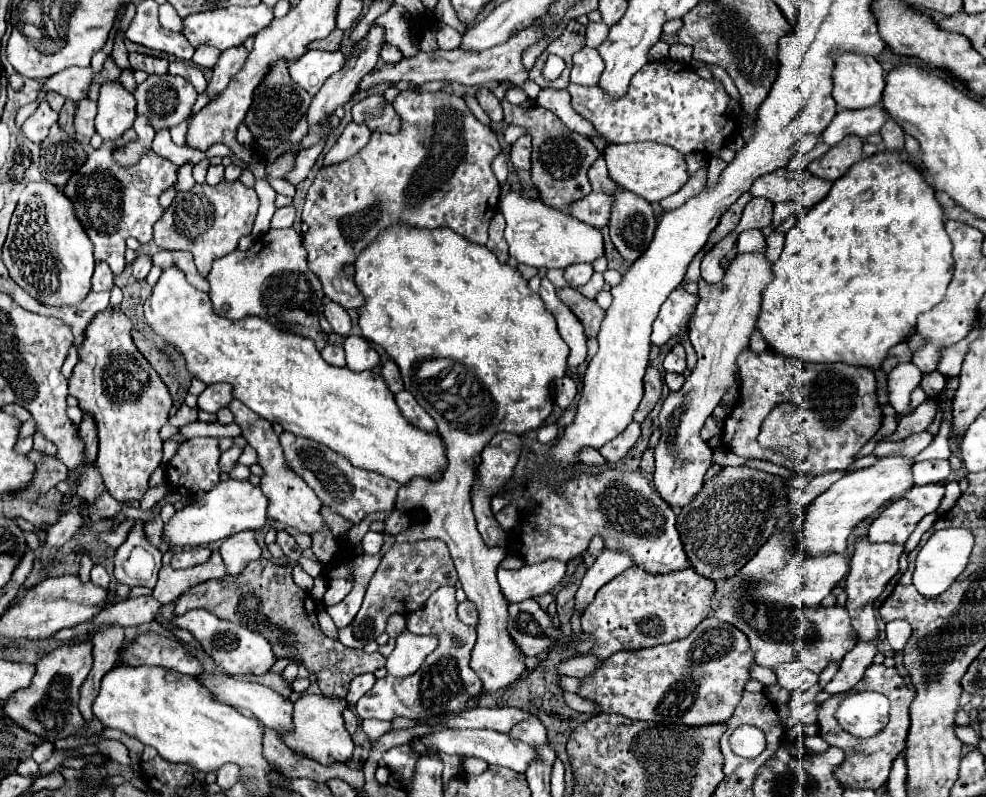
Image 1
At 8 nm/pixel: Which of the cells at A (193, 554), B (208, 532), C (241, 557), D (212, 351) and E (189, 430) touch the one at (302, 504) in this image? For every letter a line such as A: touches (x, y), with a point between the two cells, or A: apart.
A: apart
B: touches (266, 498)
C: apart
D: touches (252, 410)
E: touches (238, 426)

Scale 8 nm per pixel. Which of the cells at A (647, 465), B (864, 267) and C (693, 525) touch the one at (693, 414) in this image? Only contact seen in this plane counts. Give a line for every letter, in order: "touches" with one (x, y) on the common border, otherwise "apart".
A: touches (654, 462)
B: touches (758, 315)
C: touches (693, 500)

